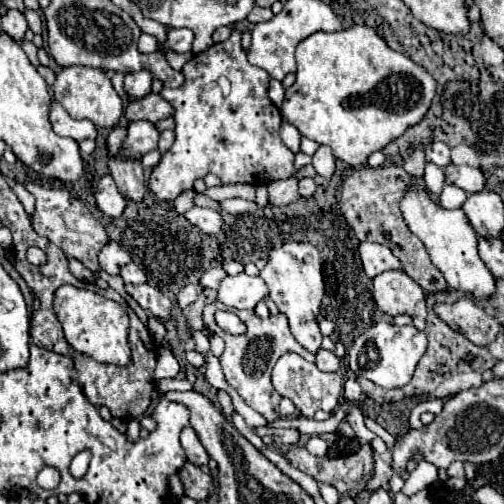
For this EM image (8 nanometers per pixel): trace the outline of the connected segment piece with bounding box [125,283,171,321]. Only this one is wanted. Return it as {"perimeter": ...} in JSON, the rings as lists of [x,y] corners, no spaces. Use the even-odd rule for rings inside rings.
{"perimeter":[[[143,283],[143,285],[125,285],[125,291],[151,315],[157,319],[171,319],[171,299],[163,295],[157,287]]]}

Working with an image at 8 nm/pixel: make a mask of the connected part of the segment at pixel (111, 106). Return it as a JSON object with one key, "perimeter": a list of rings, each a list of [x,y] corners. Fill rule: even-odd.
{"perimeter":[[[71,65],[71,67],[65,67],[61,73],[57,73],[57,79],[53,85],[53,99],[61,103],[73,119],[89,119],[95,125],[107,127],[107,129],[115,127],[123,115],[121,97],[113,89],[111,81],[105,77],[105,73],[93,67]]]}

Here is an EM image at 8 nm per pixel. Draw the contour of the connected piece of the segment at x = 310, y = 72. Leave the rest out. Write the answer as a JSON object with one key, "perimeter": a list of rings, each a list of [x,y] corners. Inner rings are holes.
{"perimeter":[[[351,25],[337,33],[317,31],[303,39],[295,49],[297,81],[287,89],[281,115],[295,125],[301,135],[331,147],[333,155],[347,165],[363,165],[373,151],[381,151],[387,143],[401,137],[409,127],[417,125],[431,109],[437,81],[425,67],[417,65],[409,55],[393,51],[373,27]]]}

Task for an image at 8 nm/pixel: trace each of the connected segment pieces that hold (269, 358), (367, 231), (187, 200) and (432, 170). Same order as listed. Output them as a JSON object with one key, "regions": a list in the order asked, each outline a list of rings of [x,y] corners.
{"regions":[[[[213,301],[209,303],[205,309],[203,309],[203,321],[205,325],[211,329],[211,331],[219,331],[219,335],[223,337],[225,341],[225,351],[223,355],[219,357],[221,365],[223,365],[223,373],[225,373],[225,379],[227,383],[243,397],[243,401],[253,407],[257,413],[261,413],[267,421],[275,421],[279,419],[279,401],[281,397],[273,391],[271,387],[271,369],[277,361],[277,357],[281,357],[283,353],[287,351],[293,351],[293,353],[299,353],[303,355],[307,361],[315,361],[315,355],[309,353],[307,349],[303,349],[291,335],[289,331],[289,325],[287,325],[287,317],[283,313],[277,313],[277,315],[271,315],[267,319],[259,319],[253,311],[239,311],[239,317],[245,321],[247,325],[247,333],[245,335],[229,335],[225,333],[213,319],[213,313],[217,309],[227,309],[223,303],[219,301]]],[[[389,165],[389,167],[365,167],[355,173],[351,173],[343,181],[343,191],[341,191],[341,213],[347,219],[347,225],[353,229],[355,237],[359,241],[373,241],[373,243],[383,243],[391,249],[391,253],[401,261],[403,271],[417,281],[425,293],[443,293],[447,291],[447,281],[443,273],[431,263],[429,253],[423,247],[423,241],[415,237],[409,227],[403,221],[403,215],[399,211],[399,203],[405,197],[407,189],[425,189],[425,183],[421,177],[411,177],[403,167],[399,165]]],[[[189,189],[189,191],[181,191],[179,197],[175,199],[175,209],[177,213],[187,213],[191,207],[193,207],[193,197],[197,195],[195,189]]],[[[425,165],[425,175],[423,175],[427,187],[431,193],[441,193],[443,185],[445,185],[445,175],[441,169],[437,169],[437,165]]]]}

